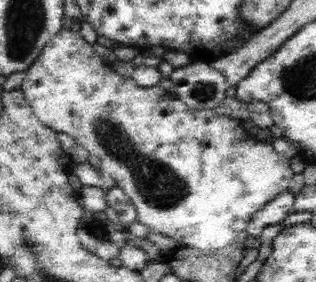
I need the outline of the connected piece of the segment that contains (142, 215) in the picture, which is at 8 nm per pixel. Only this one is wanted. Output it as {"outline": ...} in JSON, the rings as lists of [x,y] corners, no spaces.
{"outline":[[[63,27],[46,41],[45,48],[41,48],[37,60],[34,60],[33,64],[26,68],[25,80],[23,80],[20,90],[24,93],[24,98],[42,124],[71,136],[77,144],[87,150],[89,155],[96,156],[101,161],[99,171],[113,178],[116,181],[116,186],[122,188],[125,194],[130,196],[138,213],[137,221],[145,224],[151,233],[170,236],[177,240],[181,246],[191,247],[201,252],[212,252],[219,248],[225,248],[226,245],[235,242],[237,236],[247,229],[253,216],[263,206],[273,200],[273,197],[288,190],[290,179],[295,174],[289,166],[291,158],[276,152],[272,144],[265,144],[265,142],[254,139],[243,129],[241,122],[233,120],[231,117],[220,116],[213,109],[191,109],[175,93],[164,90],[158,85],[140,88],[133,81],[132,76],[130,77],[131,84],[129,84],[127,78],[111,70],[101,58],[97,58],[93,54],[95,54],[93,45],[87,43],[79,31]]]}

